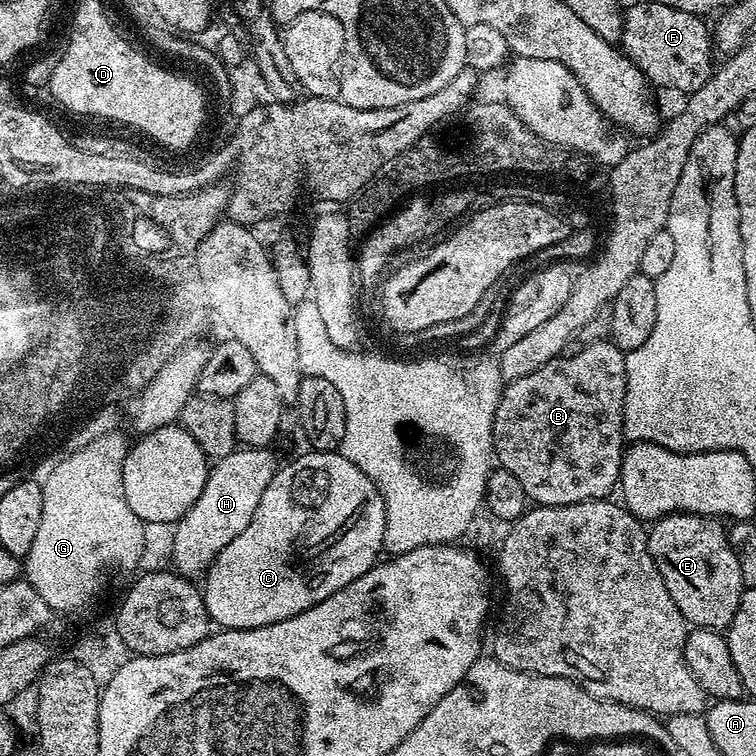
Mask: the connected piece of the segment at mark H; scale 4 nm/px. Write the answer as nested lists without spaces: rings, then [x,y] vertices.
[[[240,446],[236,451],[219,457],[209,467],[202,494],[198,494],[194,506],[190,506],[174,525],[170,564],[179,575],[203,577],[218,553],[230,546],[230,542],[234,542],[234,538],[238,538],[246,526],[250,526],[254,510],[258,510],[260,495],[272,480],[273,469],[268,468],[264,455],[265,449]]]

